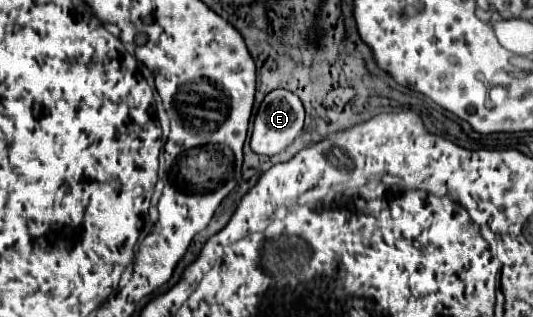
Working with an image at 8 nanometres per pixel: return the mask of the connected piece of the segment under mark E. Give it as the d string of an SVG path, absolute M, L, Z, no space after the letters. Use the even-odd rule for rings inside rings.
M276 89L264 97L264 101L258 109L258 115L254 119L250 147L258 155L268 155L268 157L278 155L300 135L302 127L304 127L304 107L302 107L300 99L286 89Z

